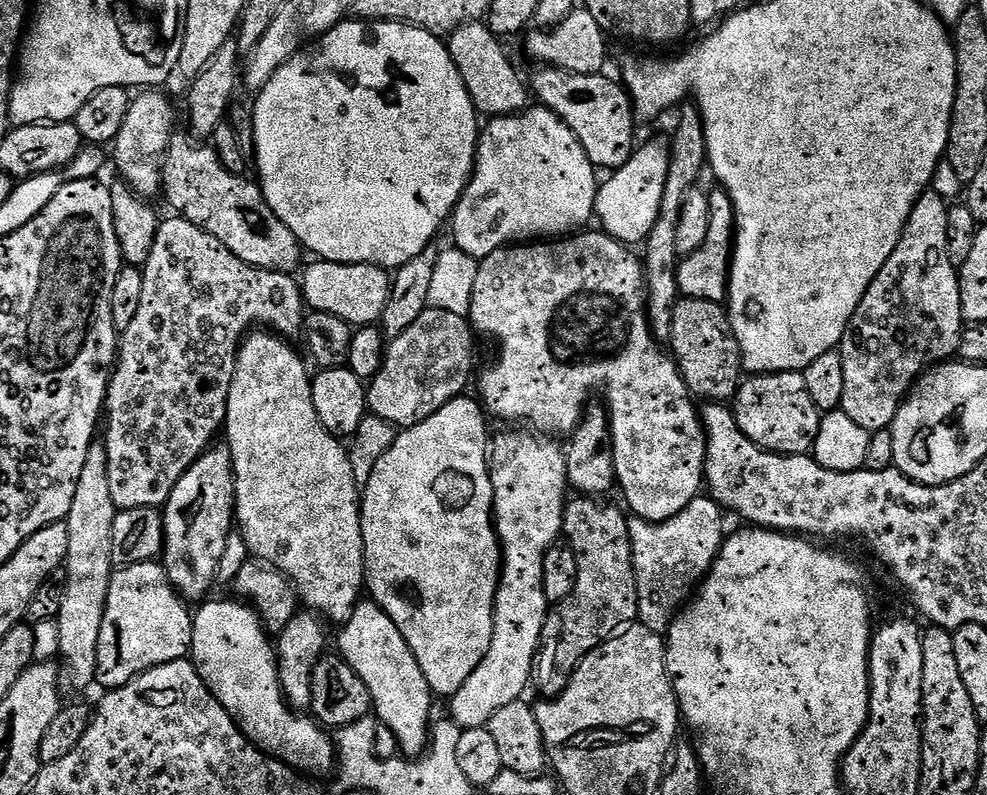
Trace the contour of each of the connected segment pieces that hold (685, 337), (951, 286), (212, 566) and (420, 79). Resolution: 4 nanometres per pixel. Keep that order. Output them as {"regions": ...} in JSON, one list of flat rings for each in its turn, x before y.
{"regions":[[[681,298,672,307,672,325,666,340,667,343,672,343,671,355,693,397,704,402,728,402,739,392,742,377,745,375,744,355,741,354,736,335,732,332,732,323,728,321,724,304,706,302,702,298]],[[931,190,917,198,902,230,902,238,898,238,898,246,894,246,894,254,886,258,886,266,882,266,874,282,870,282,862,302,858,302,858,310,854,310,854,318,850,318,846,326,844,337,840,339,838,351,846,381,846,394,842,394,840,408,867,432,891,429,892,420,912,391,913,384,926,370,951,361,960,351,966,321,962,314,958,270,950,262,950,254,946,254,946,214,949,207,949,201]],[[213,446,196,459,186,474,182,474,167,504,163,505,162,563,185,601,203,601,209,595,207,592,212,584,217,583,218,562,222,562,227,539,234,532,235,498,236,475,232,473,232,452,227,446]],[[348,18,336,24,329,32,311,41,295,52,274,78,259,89,256,109,252,112,252,140,256,143,256,168,260,171,258,183,264,191,266,202,290,226,290,230,300,240,301,245,313,257,338,262,339,264,373,264,385,270,400,268,410,258,418,258,433,243,432,239,440,232,440,227,449,223,460,195,476,167,476,144,482,131,476,104,450,58,447,43,441,37,413,24,395,24,392,20,367,21]]]}

